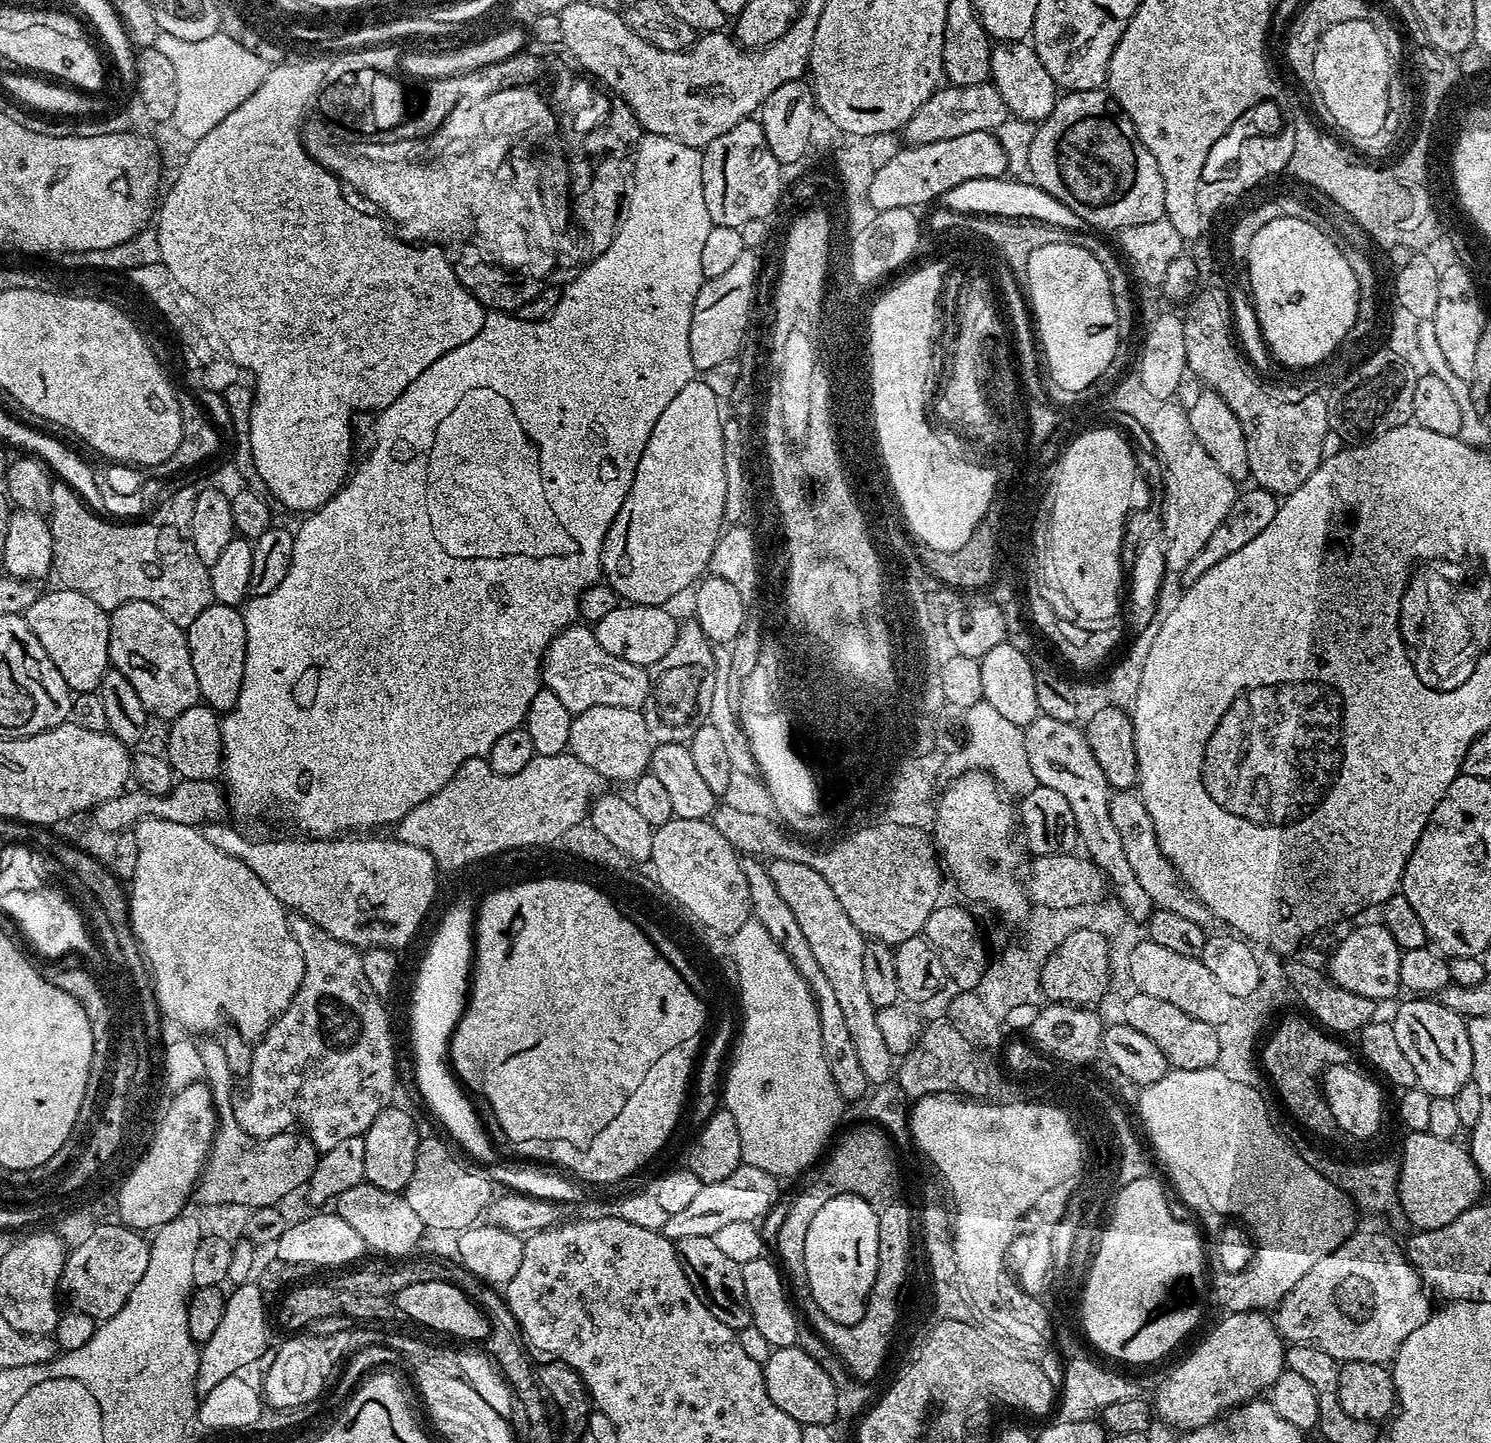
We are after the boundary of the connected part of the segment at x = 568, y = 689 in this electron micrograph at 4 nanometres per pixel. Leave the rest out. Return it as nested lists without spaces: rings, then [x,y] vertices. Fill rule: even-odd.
[[[577,622],[561,630],[550,642],[540,664],[540,678],[543,687],[558,694],[562,706],[575,714],[590,710],[590,706],[643,709],[648,697],[650,672],[645,665],[606,654],[606,650],[598,646],[595,631],[587,623]]]

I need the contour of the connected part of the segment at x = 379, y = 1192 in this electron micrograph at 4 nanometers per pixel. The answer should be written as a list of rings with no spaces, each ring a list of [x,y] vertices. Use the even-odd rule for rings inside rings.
[[[370,1183],[350,1186],[341,1196],[334,1201],[334,1211],[342,1218],[342,1222],[350,1222],[354,1231],[362,1237],[365,1249],[381,1252],[384,1256],[404,1258],[416,1248],[420,1235],[426,1232],[425,1226],[414,1214],[410,1202],[406,1202],[404,1195],[398,1192],[387,1192]]]

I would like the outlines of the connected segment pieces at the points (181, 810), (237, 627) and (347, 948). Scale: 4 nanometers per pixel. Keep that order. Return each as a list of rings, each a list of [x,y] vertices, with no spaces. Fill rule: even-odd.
[[[186,780],[176,782],[172,791],[165,796],[144,792],[139,787],[126,790],[121,796],[102,802],[94,810],[94,822],[102,830],[119,834],[135,829],[138,822],[146,818],[162,818],[166,822],[182,822],[182,826],[195,828],[214,820],[225,819],[230,812],[230,800],[223,787],[216,780]]]
[[[213,602],[209,608],[202,610],[202,614],[198,614],[198,618],[194,618],[186,635],[190,662],[194,662],[194,674],[198,678],[201,701],[217,714],[232,711],[242,690],[246,666],[246,626],[243,611],[231,604]]]
[[[293,915],[290,923],[292,937],[300,943],[300,949],[304,955],[304,981],[290,1004],[286,1006],[284,1013],[265,1030],[259,1040],[255,1041],[252,1049],[253,1061],[246,1079],[248,1093],[245,1094],[244,1101],[240,1100],[235,1105],[235,1110],[238,1126],[246,1135],[254,1136],[257,1140],[265,1140],[297,1128],[311,1140],[317,1153],[322,1154],[326,1150],[334,1150],[334,1146],[338,1146],[338,1142],[346,1142],[346,1138],[363,1136],[374,1122],[374,1118],[378,1118],[378,1114],[382,1114],[382,1110],[393,1103],[392,1095],[396,1092],[396,1048],[392,1045],[392,1024],[388,1021],[387,1010],[384,1009],[385,1001],[378,994],[374,994],[374,986],[370,986],[369,979],[362,970],[361,953],[346,942],[338,942],[338,938],[330,938],[326,930],[311,924],[304,916]]]

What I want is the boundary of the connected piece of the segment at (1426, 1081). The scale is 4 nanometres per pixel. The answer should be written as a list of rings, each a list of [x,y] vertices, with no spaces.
[[[1408,998],[1408,1001],[1391,1017],[1394,1034],[1414,1069],[1416,1083],[1429,1096],[1455,1098],[1462,1086],[1472,1078],[1472,1051],[1470,1034],[1465,1017],[1446,1010],[1436,998]]]

